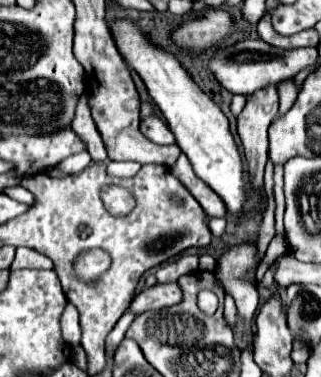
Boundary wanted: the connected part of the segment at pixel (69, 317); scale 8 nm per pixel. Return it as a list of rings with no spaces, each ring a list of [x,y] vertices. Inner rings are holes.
[[[67,303],[63,315],[61,315],[61,335],[70,346],[79,346],[81,340],[81,328],[79,324],[79,312],[75,305]]]

